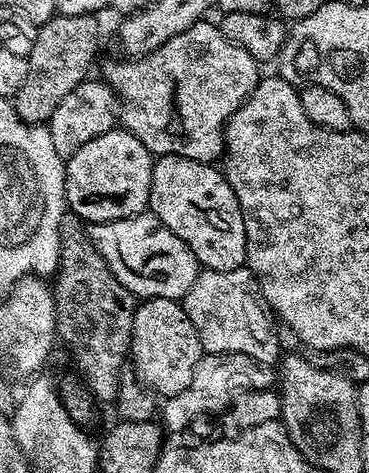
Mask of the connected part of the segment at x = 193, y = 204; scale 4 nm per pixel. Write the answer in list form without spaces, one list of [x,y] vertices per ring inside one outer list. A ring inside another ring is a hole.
[[[178,155],[157,156],[152,167],[152,190],[148,200],[151,212],[190,251],[195,255],[197,262],[205,270],[214,271],[234,271],[245,268],[248,259],[248,240],[246,239],[246,223],[242,215],[242,207],[238,203],[236,193],[230,187],[227,176],[223,172],[216,170],[215,164],[207,161],[195,161],[186,159]]]

